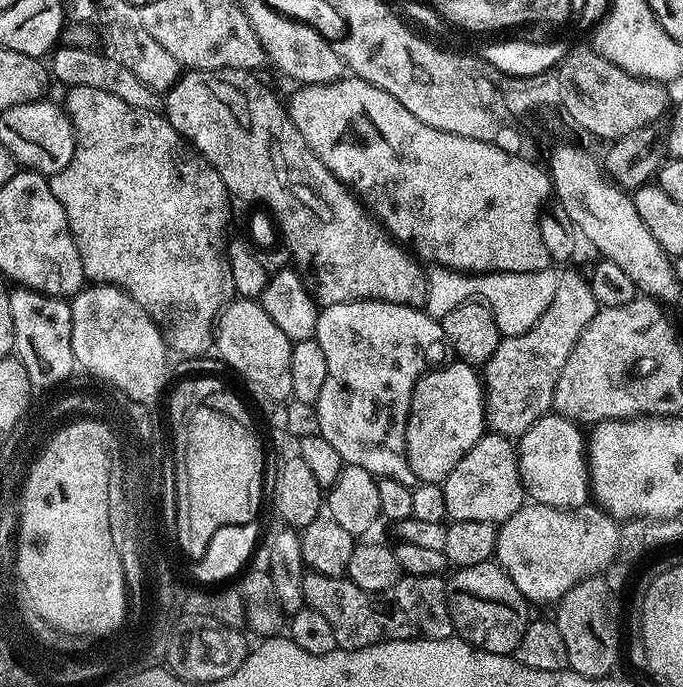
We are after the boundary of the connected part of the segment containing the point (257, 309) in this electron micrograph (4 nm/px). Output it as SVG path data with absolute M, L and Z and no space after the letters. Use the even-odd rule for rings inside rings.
M236 298L225 304L214 325L214 348L215 344L217 354L257 392L258 397L280 404L292 400L294 377L290 375L290 354L293 341L288 340L278 326L274 326L270 314L266 314L266 310L255 299Z

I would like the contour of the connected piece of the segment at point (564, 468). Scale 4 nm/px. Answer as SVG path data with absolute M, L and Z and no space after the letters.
M549 414L543 416L538 422L534 422L534 426L530 426L530 430L526 430L523 436L519 437L518 440L518 451L520 453L520 477L522 478L522 482L524 483L525 493L535 503L545 504L546 506L550 506L551 508L566 508L569 510L575 510L578 508L583 508L585 505L589 503L590 500L590 467L588 465L588 458L586 455L586 436L582 433L581 425L574 420L567 420L564 416L559 414Z

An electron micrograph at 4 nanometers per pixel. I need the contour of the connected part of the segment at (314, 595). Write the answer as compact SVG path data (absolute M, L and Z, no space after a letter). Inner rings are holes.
M308 572L304 578L304 602L334 626L336 647L345 652L362 650L381 640L447 640L454 632L443 575L401 575L395 586L385 592L367 592L344 576Z

